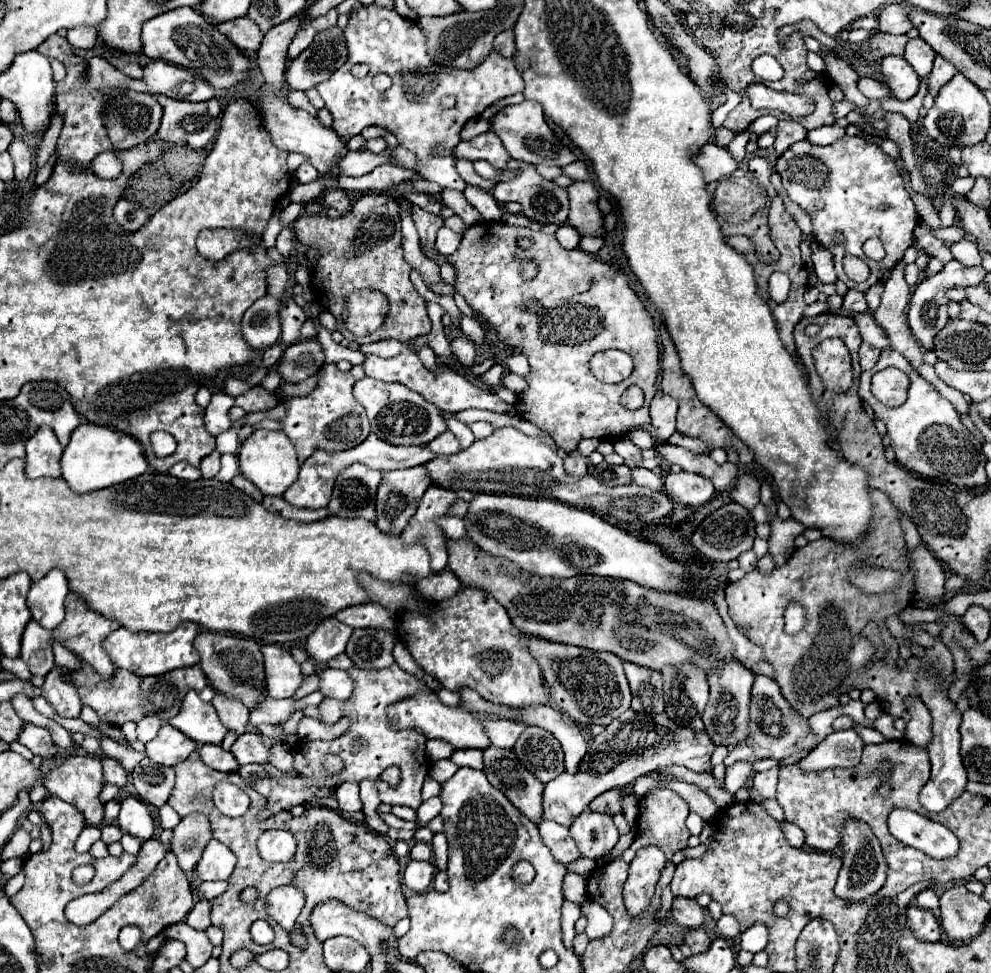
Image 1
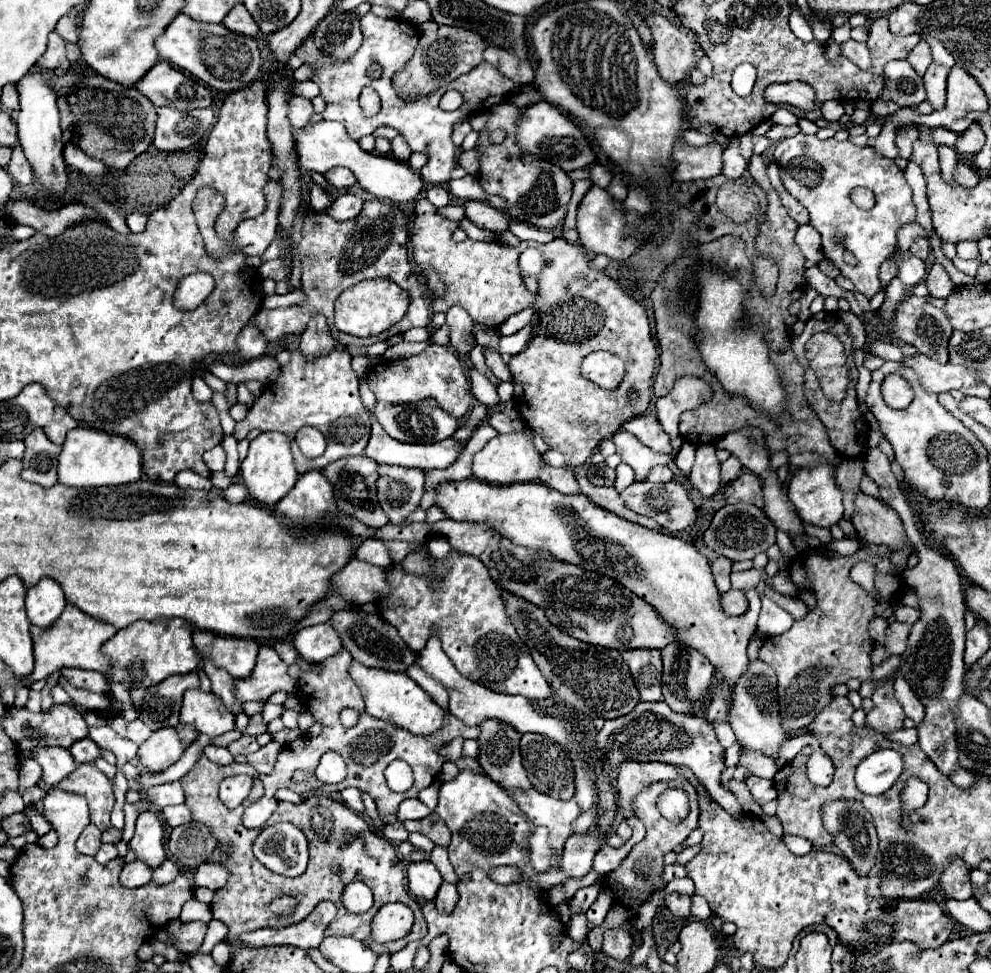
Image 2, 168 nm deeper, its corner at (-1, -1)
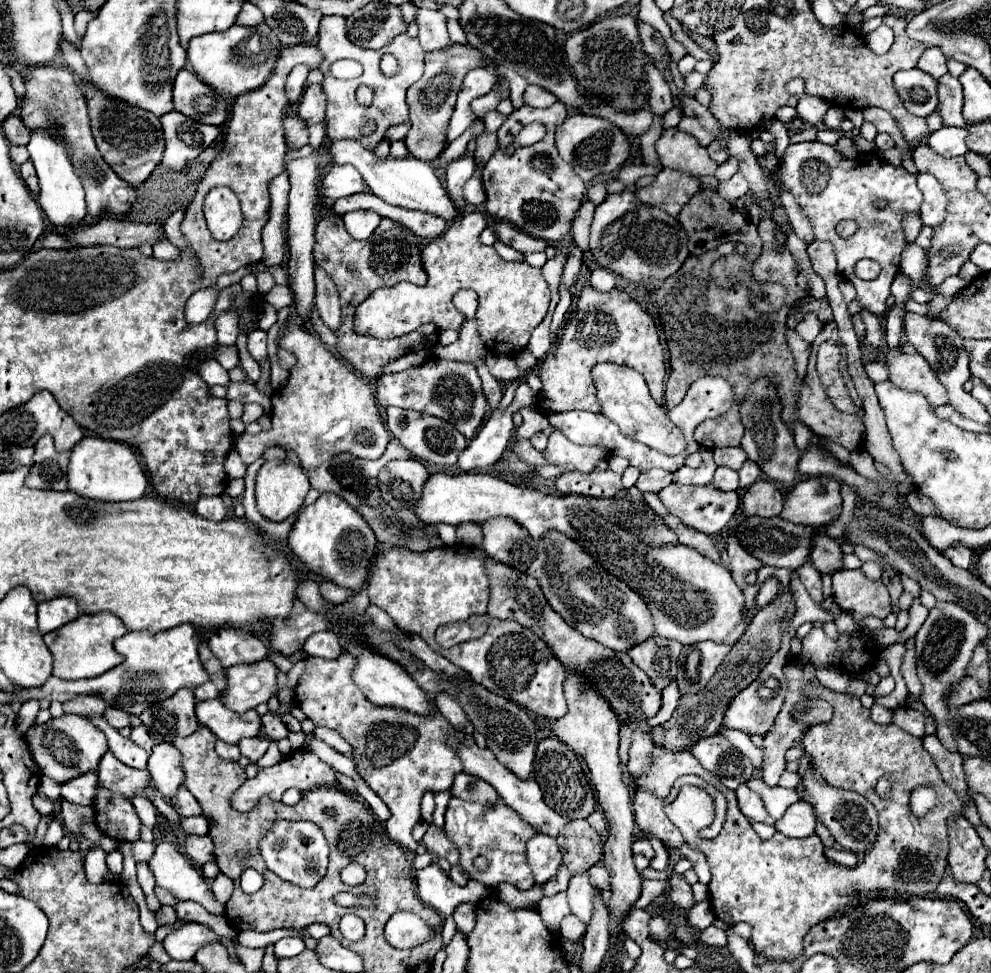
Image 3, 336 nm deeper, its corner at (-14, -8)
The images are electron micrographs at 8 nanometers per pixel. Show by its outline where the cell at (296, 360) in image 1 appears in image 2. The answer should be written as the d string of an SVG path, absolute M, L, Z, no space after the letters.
M319 313L313 315L301 335L301 345L299 345L301 353L309 359L315 359L317 355L331 351L333 347L335 347L335 339L331 337L325 317Z

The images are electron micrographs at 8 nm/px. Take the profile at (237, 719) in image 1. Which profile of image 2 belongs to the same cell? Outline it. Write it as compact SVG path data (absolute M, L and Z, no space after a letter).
M203 657L203 669L211 679L211 691L223 699L223 703L233 711L241 711L241 703L233 697L233 677L225 669L217 669L207 657Z

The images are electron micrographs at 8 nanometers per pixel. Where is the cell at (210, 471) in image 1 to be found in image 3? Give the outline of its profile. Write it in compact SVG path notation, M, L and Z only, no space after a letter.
M232 450L228 454L228 458L226 458L226 474L228 474L228 478L244 478L244 472L246 472L246 464Z

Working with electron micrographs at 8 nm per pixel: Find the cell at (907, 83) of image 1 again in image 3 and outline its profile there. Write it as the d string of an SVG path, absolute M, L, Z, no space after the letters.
M918 68L902 70L894 74L894 86L910 114L928 116L938 108L936 80L930 74Z

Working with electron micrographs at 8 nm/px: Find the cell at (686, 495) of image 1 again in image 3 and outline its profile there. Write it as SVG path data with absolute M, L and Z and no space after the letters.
M716 468L714 472L714 480L712 484L724 492L730 492L730 490L738 490L738 474L730 468Z

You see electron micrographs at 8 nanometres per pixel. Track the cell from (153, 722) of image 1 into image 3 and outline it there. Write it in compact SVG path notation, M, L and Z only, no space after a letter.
M136 726L136 728L132 728L130 738L132 738L140 748L144 748L146 752L150 752L152 746L154 746L154 740L150 738L150 734L148 734L148 730L146 730L144 726Z

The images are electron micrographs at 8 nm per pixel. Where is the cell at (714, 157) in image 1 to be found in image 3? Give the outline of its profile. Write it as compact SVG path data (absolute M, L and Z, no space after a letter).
M678 128L664 130L656 142L656 152L662 166L680 170L698 180L704 176L714 176L718 164L708 156L708 150L698 144L698 140Z

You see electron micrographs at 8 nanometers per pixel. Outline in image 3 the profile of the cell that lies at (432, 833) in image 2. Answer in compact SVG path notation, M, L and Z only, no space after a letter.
M430 824L430 828L426 830L426 834L422 838L422 844L428 848L428 852L436 854L438 858L446 858L450 864L458 864L460 852L458 852L456 844L452 844L446 838L446 832L442 828L436 828L434 824Z

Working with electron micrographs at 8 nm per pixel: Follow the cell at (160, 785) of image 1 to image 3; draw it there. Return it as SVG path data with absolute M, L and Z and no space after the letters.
M180 786L176 796L170 798L170 804L174 806L174 810L184 818L184 816L196 816L196 814L202 814L202 808L198 804L198 800L188 792L188 788Z

